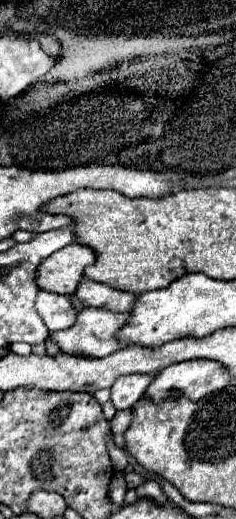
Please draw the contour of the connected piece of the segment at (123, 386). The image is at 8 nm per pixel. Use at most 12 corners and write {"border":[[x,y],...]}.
{"border":[[117,377],[111,387],[115,409],[131,409],[143,397],[151,377]]}

